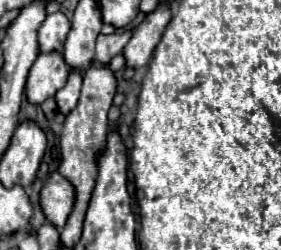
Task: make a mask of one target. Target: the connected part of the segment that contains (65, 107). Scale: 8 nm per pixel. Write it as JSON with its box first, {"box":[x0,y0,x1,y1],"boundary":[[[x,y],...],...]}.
{"box":[56,70,82,116],"boundary":[[[72,70],[66,86],[56,92],[56,104],[64,116],[68,116],[76,108],[78,96],[80,96],[80,86],[82,86],[82,76],[76,74],[76,70]]]}

